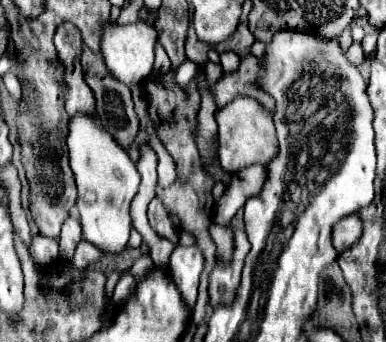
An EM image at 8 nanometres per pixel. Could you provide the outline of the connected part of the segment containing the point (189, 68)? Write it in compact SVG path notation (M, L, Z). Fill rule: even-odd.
M184 60L174 72L174 82L180 84L180 86L186 86L196 74L198 74L198 66L194 62L190 62L190 60Z

